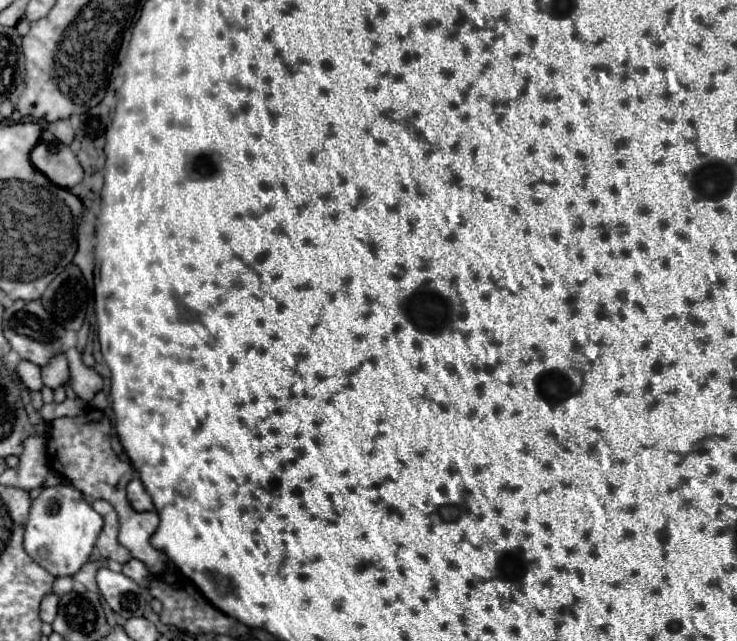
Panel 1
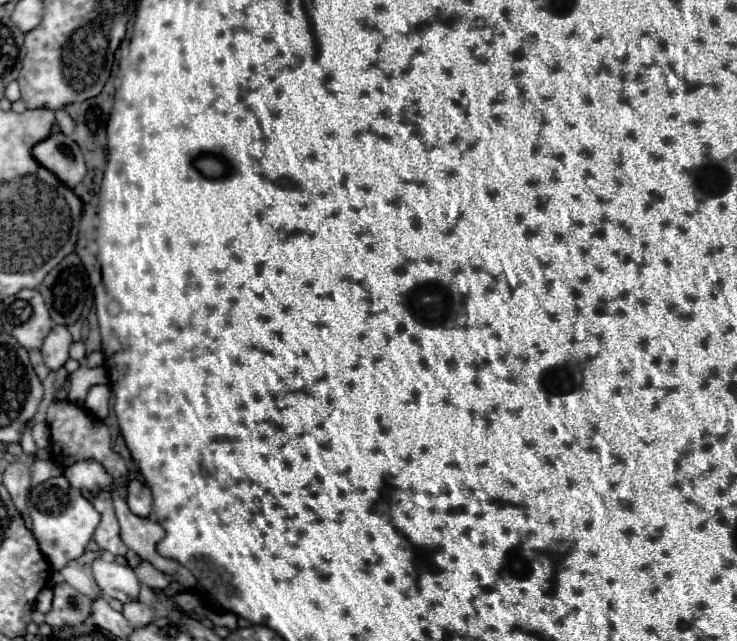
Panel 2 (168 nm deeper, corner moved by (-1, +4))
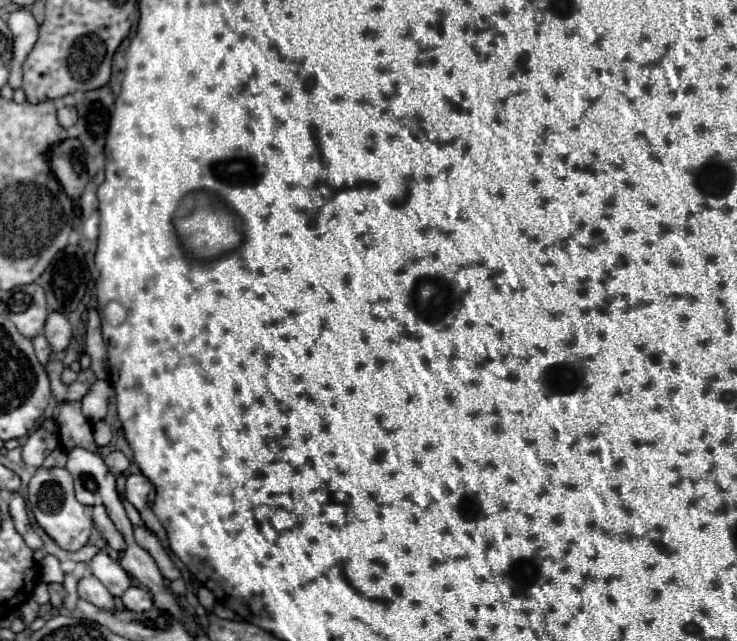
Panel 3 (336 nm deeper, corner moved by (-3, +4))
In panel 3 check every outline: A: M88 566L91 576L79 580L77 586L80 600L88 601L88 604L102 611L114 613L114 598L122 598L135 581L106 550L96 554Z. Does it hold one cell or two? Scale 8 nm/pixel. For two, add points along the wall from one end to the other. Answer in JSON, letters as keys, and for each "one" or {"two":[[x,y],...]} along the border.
{"A":{"two":[[91,576],[93,575],[114,597]]}}

